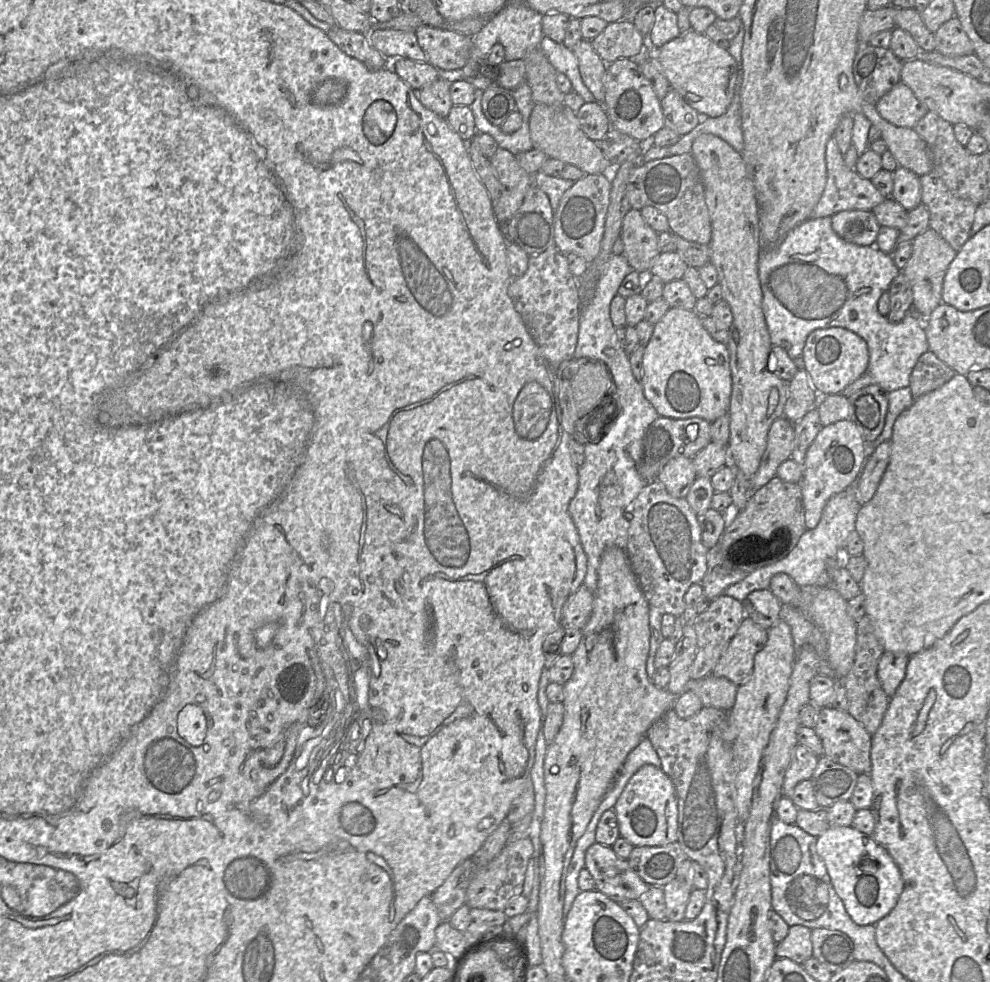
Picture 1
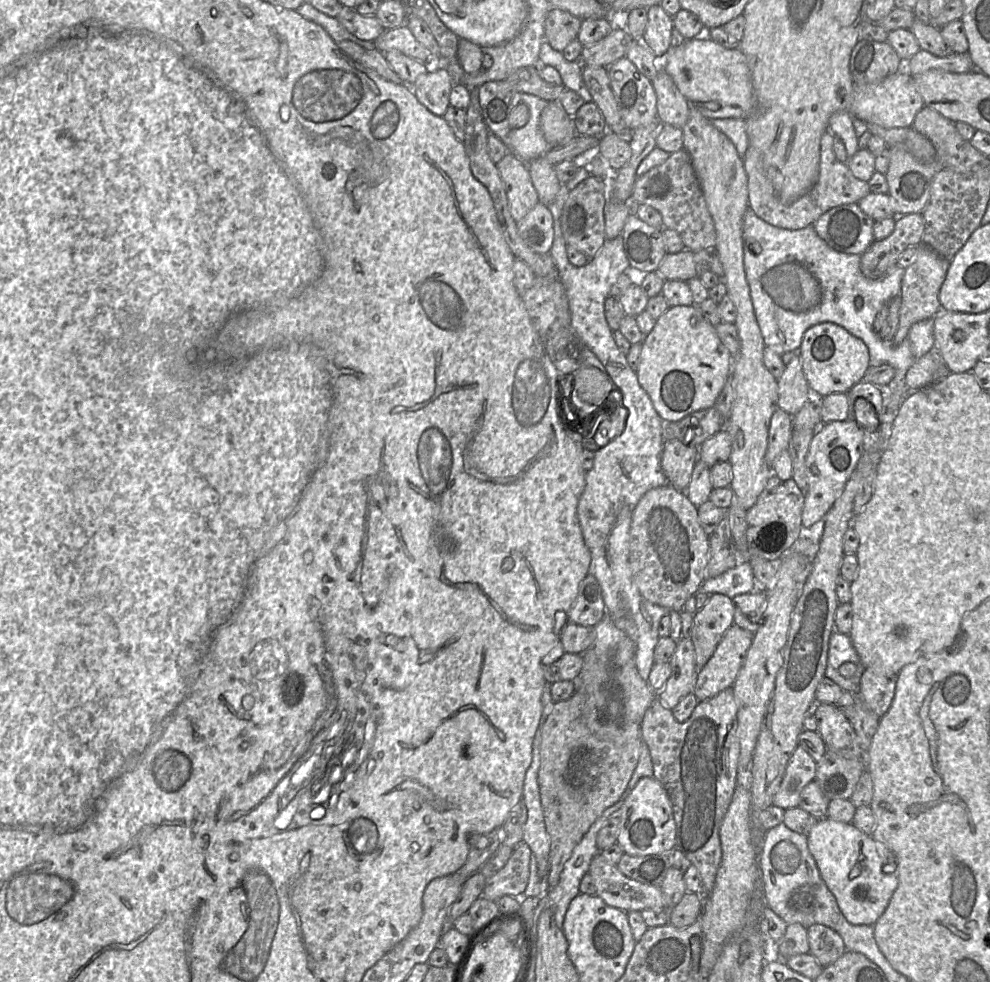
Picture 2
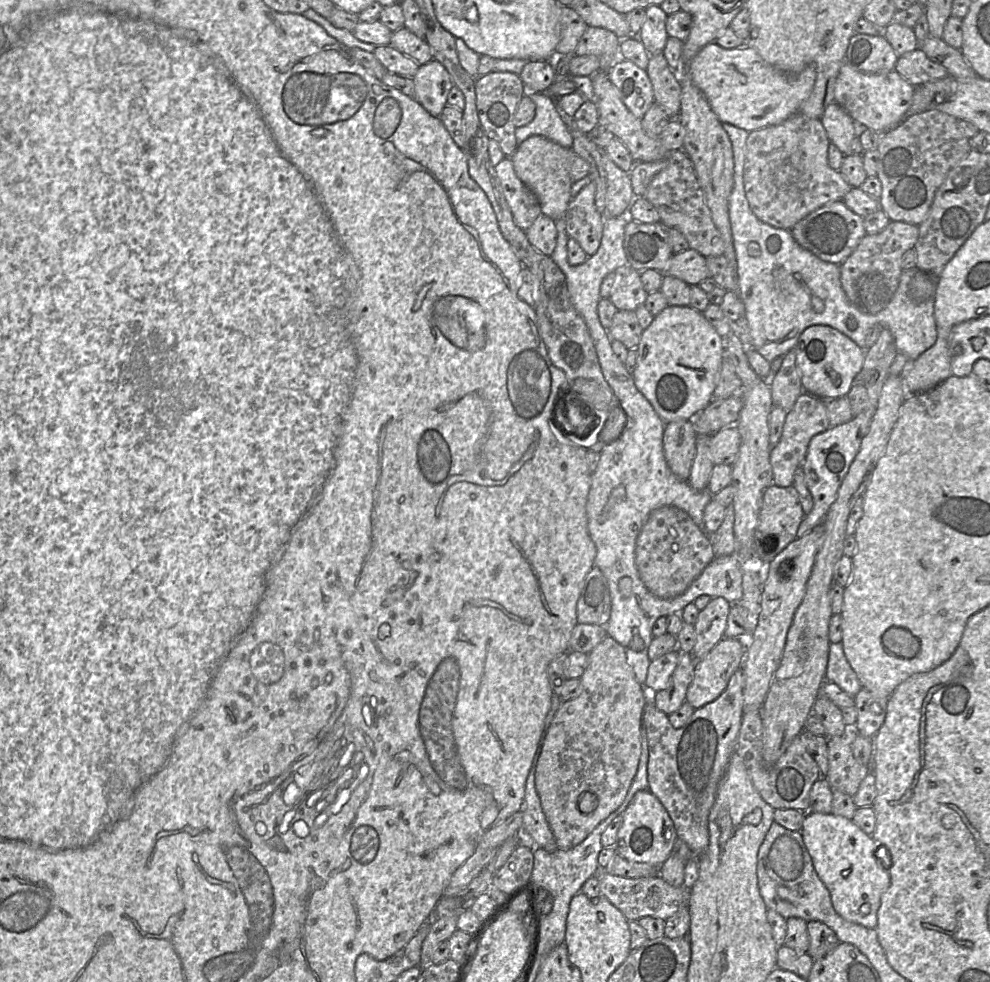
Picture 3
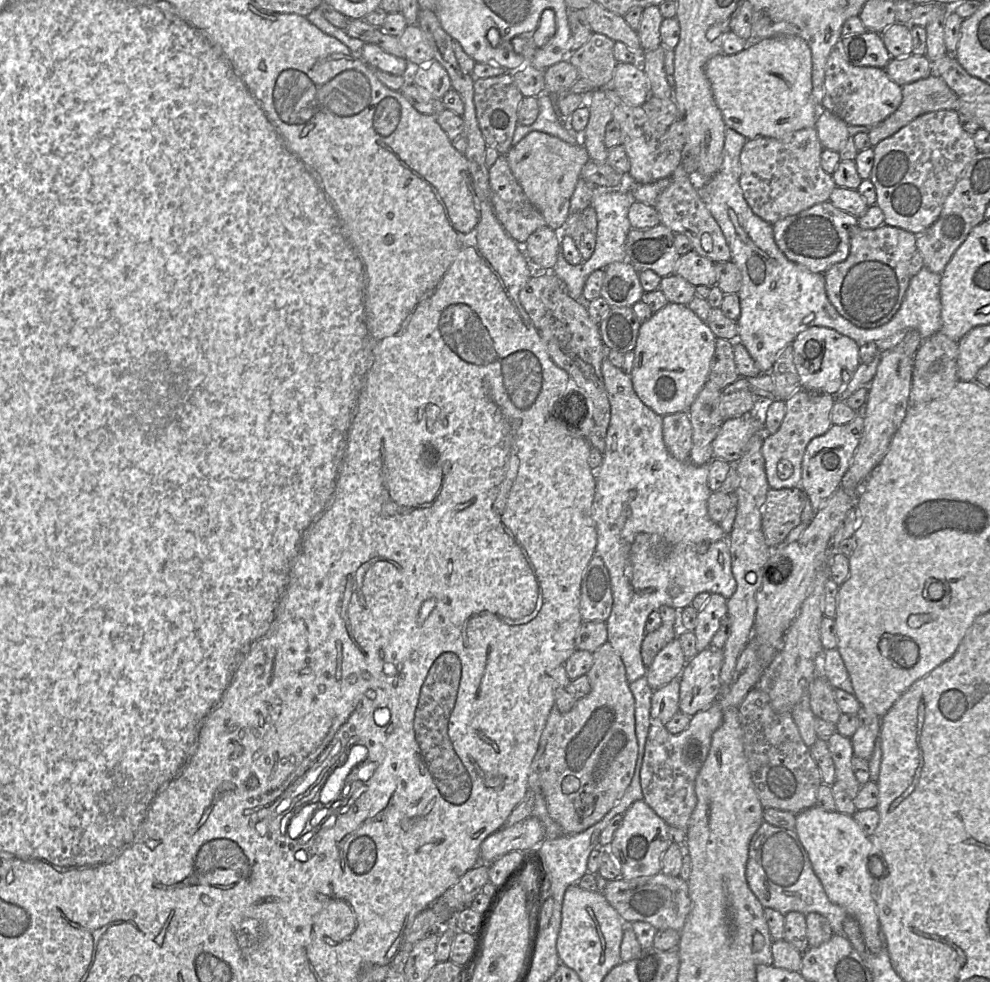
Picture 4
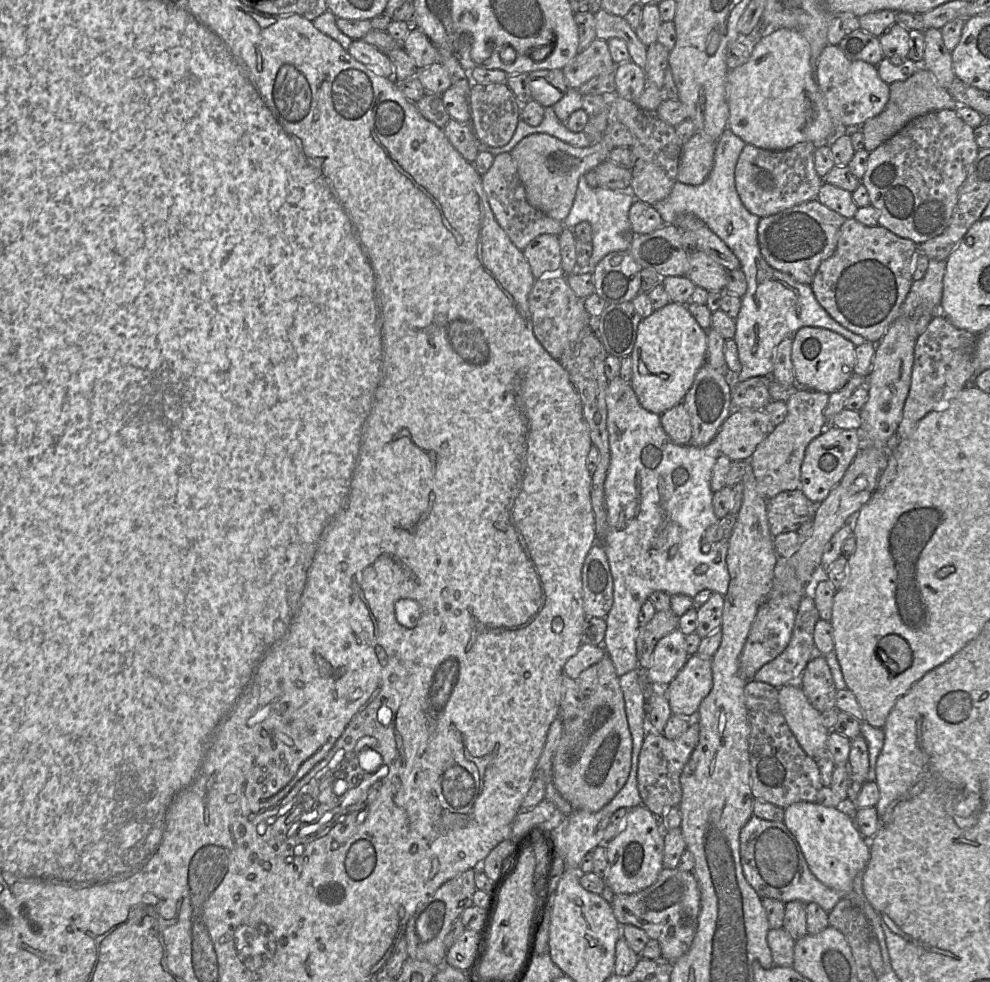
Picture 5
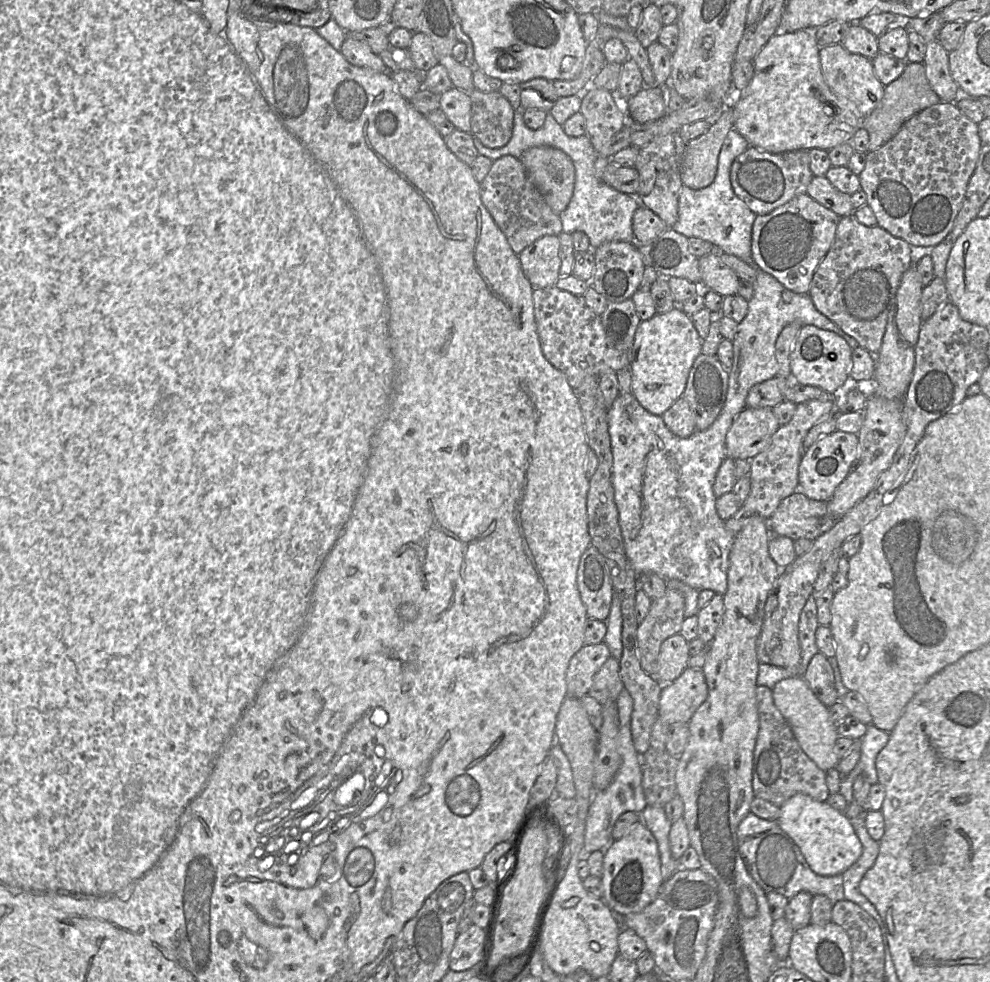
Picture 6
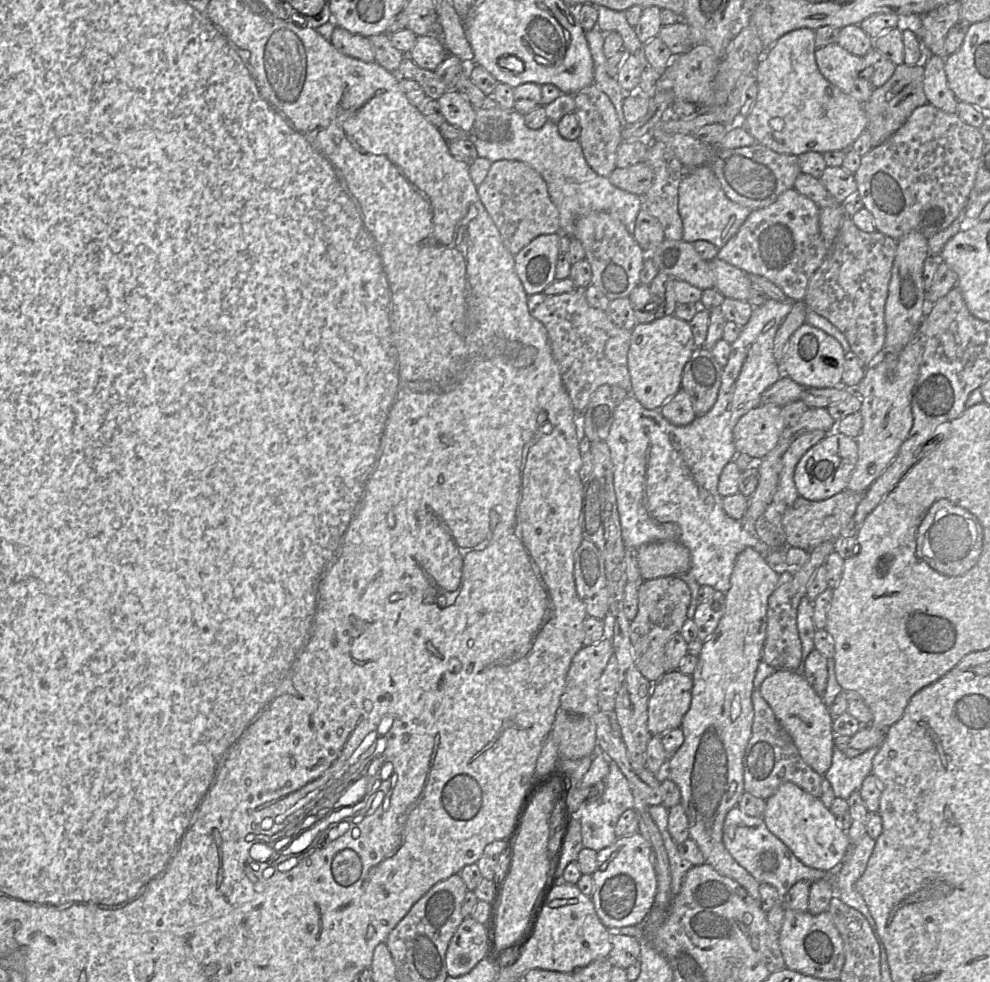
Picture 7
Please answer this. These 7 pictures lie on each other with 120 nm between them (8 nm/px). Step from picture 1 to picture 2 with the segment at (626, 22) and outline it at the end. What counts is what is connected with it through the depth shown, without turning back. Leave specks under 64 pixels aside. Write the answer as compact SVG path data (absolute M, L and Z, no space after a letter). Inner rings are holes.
M614 27L606 37L584 47L580 61L583 65L608 67L626 56L633 41L625 27Z

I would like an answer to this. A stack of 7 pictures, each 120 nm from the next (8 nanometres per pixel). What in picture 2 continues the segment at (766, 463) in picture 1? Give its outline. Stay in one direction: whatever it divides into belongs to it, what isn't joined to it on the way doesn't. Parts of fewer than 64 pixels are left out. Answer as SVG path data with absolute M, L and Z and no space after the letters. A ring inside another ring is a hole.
M777 408L770 420L768 446L765 455L771 468L776 458L784 450L788 450L792 431L792 416L781 408Z

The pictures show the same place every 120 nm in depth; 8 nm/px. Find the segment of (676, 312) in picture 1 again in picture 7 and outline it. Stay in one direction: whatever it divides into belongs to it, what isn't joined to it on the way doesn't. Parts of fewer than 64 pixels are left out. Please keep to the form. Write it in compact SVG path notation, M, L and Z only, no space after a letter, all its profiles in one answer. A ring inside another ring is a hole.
M674 315L650 323L637 323L631 330L627 366L631 380L631 395L648 410L660 410L681 389L684 367L696 349L688 322Z

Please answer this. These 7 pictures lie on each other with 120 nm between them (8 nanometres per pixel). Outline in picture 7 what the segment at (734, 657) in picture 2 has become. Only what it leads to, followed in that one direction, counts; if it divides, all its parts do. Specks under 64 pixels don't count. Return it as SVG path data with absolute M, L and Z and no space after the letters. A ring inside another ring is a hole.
M678 670L664 673L653 685L647 719L647 728L652 736L680 727L691 703L692 687L692 676Z

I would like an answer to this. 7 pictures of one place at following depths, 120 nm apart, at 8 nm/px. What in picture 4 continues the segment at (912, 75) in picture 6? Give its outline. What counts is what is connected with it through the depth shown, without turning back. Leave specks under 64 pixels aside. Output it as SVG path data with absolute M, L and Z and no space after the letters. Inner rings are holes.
M935 72L902 86L902 102L897 110L870 128L871 147L892 136L915 118L939 110L957 110L958 96Z

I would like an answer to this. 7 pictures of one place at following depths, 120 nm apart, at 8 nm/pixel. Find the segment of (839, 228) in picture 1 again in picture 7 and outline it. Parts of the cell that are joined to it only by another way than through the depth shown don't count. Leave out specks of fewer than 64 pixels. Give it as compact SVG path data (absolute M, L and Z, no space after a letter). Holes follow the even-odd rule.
M793 188L788 189L771 205L752 210L738 232L718 250L717 258L748 274L768 279L780 287L790 301L804 301L809 281L829 251L820 235L819 212L820 208L812 200Z

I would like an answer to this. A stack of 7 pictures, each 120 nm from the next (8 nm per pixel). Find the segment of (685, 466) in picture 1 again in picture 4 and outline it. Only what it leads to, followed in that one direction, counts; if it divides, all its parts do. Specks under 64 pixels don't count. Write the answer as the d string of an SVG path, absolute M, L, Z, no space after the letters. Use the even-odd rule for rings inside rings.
M688 412L663 416L662 431L669 453L681 462L688 461L692 449L692 425Z

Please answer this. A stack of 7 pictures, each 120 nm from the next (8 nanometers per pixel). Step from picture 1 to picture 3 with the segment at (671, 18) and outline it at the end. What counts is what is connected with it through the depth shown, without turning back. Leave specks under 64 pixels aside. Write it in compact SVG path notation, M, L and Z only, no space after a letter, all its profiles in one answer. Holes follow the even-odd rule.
M650 5L645 11L645 20L637 37L650 55L662 53L669 37L666 31L668 15L660 5Z

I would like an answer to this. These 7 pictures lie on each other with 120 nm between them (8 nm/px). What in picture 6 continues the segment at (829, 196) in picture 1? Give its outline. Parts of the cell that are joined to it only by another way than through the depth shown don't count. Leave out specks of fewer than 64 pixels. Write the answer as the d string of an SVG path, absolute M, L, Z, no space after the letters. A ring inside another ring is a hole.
M750 145L735 158L731 165L730 181L736 196L756 215L766 215L784 205L797 195L806 193L813 173L809 167L809 150L797 150L784 153L770 153Z

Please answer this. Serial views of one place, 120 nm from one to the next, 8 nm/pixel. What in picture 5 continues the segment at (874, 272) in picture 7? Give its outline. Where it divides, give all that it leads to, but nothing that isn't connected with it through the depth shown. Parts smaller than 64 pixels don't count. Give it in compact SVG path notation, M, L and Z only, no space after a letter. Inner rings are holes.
M849 218L844 221L839 230L837 246L834 253L829 258L821 262L810 286L819 304L837 323L839 323L841 326L848 329L849 331L863 337L866 342L877 344L885 335L889 326L902 313L902 305L910 291L912 283L914 282L913 263L917 253L918 245L915 244L912 240L899 237L882 226L865 226L860 222L856 221L854 218Z

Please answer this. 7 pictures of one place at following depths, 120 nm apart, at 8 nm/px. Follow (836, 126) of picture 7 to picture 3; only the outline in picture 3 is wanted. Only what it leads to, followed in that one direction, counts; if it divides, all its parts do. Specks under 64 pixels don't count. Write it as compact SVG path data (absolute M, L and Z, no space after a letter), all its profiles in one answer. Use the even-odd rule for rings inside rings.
M716 42L705 45L687 64L686 72L692 83L704 94L721 123L729 123L748 132L780 124L800 113L802 105L812 92L816 78L813 65L806 66L799 73L790 74L764 61L750 46L725 49Z

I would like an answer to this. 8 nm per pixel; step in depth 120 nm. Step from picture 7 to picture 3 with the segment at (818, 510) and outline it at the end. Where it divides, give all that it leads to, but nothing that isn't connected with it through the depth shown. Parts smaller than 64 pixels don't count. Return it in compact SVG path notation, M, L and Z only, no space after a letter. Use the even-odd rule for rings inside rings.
M770 485L764 492L759 522L754 533L755 551L758 556L765 562L772 561L798 537L798 529L805 516L798 492L793 485Z

